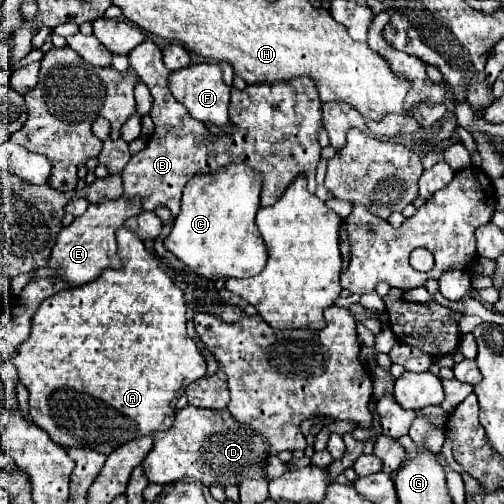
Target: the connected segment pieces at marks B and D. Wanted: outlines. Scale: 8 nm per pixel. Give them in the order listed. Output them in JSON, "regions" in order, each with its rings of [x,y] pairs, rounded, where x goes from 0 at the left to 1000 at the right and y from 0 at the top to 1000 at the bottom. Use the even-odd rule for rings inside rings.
{"regions":[[[[302,77],[270,89],[270,97],[254,105],[254,121],[306,192],[298,232],[310,256],[294,276],[294,288],[270,304],[242,339],[250,395],[278,387],[290,419],[329,407],[341,427],[353,427],[361,375],[373,355],[393,343],[433,339],[452,323],[488,323],[524,347],[524,411],[544,407],[591,347],[603,347],[611,379],[627,383],[623,339],[635,319],[631,264],[639,260],[639,200],[631,196],[631,177],[615,153],[504,165],[488,169],[480,181],[460,173],[460,260],[425,268],[401,244],[381,236],[369,212],[341,192],[333,177],[337,141],[325,133],[321,101]]],[[[365,808],[349,815],[341,851],[306,859],[306,883],[282,927],[302,958],[341,958],[361,946],[381,946],[409,966],[476,962],[488,950],[528,950],[532,923],[532,875],[504,859],[492,843],[476,843],[452,812],[393,812]]]]}

